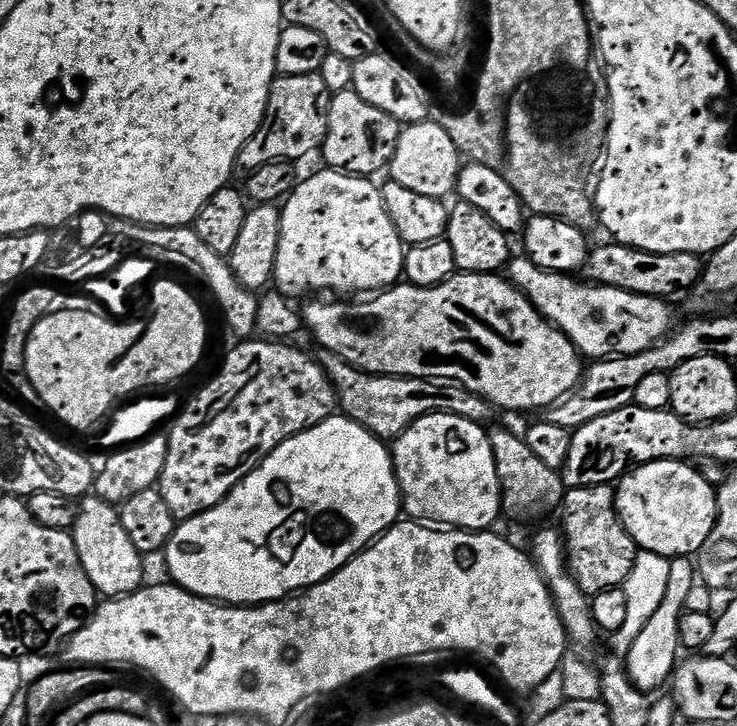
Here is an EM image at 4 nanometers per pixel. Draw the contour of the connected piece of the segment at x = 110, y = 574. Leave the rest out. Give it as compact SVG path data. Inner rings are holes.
M94 494L83 497L79 505L80 516L70 531L74 538L74 546L78 550L78 558L82 562L82 570L86 570L97 593L104 598L115 598L129 596L131 592L139 592L146 584L145 557L126 535L117 505L107 504L105 500Z

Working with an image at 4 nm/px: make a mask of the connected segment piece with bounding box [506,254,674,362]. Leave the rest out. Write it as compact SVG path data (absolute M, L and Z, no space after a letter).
M523 254L509 263L506 276L557 330L570 338L581 357L592 362L640 354L663 340L674 328L672 308L668 305L671 303L659 296L643 296L605 284L579 284L575 275L548 272Z

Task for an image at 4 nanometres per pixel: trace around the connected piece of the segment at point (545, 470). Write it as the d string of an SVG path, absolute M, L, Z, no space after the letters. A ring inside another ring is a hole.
M490 428L488 432L494 462L498 471L501 492L501 509L511 521L528 522L536 520L561 507L564 500L565 487L561 473L557 469L543 465L530 446L510 430Z

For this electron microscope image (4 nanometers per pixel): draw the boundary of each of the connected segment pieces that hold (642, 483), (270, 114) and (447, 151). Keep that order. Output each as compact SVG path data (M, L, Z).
M683 460L635 465L615 485L616 509L637 549L667 560L695 557L716 525L716 488L699 467Z
M319 72L293 76L277 75L272 82L262 126L240 151L240 157L236 159L237 169L247 174L258 170L258 166L266 166L266 162L297 162L303 156L310 155L315 148L316 151L323 149L331 101L332 96L326 90L326 82L322 82Z
M432 118L409 124L401 131L394 158L386 172L398 186L407 186L417 194L426 194L426 198L444 200L456 190L458 174L462 167L462 157L450 139L450 134Z

